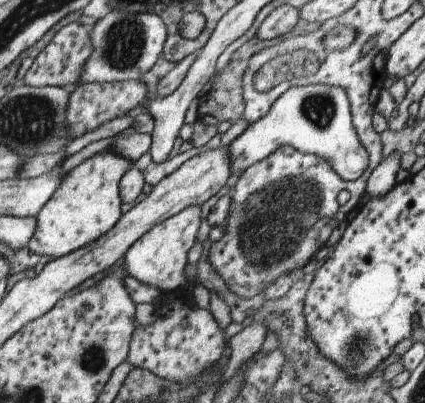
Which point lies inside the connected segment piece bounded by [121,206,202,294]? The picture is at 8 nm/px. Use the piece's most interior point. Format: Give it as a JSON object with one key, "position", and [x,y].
{"position":[158,258]}

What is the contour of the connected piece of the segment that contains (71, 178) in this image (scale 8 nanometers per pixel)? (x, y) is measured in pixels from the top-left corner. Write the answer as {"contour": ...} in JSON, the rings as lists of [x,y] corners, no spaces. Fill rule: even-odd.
{"contour":[[[108,149],[66,173],[56,194],[40,210],[28,249],[36,255],[62,258],[108,234],[123,216],[119,185],[122,176],[133,166],[126,157],[116,156]]]}

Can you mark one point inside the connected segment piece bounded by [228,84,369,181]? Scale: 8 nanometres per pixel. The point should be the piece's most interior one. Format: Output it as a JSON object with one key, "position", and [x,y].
{"position":[315,118]}

